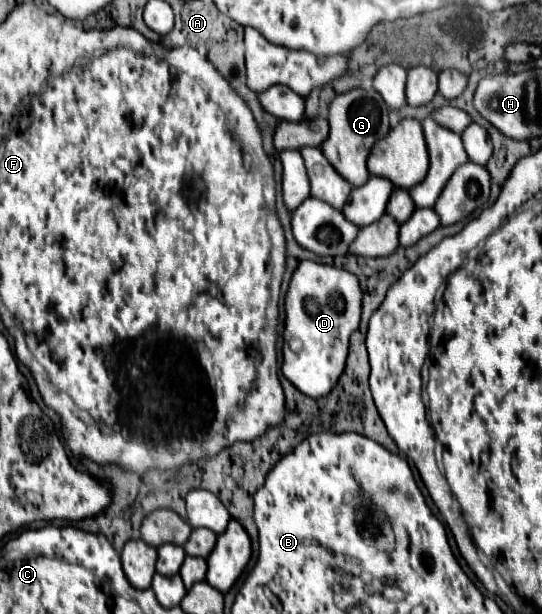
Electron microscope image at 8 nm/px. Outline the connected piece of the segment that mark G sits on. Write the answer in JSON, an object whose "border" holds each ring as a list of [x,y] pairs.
{"border":[[[352,89],[348,93],[338,95],[330,103],[330,113],[328,113],[328,123],[330,123],[330,135],[322,143],[322,151],[330,165],[344,177],[348,179],[354,187],[360,187],[370,179],[366,161],[370,155],[372,145],[388,135],[390,123],[388,123],[388,105],[384,103],[382,95],[374,89],[364,91],[364,89]]]}

